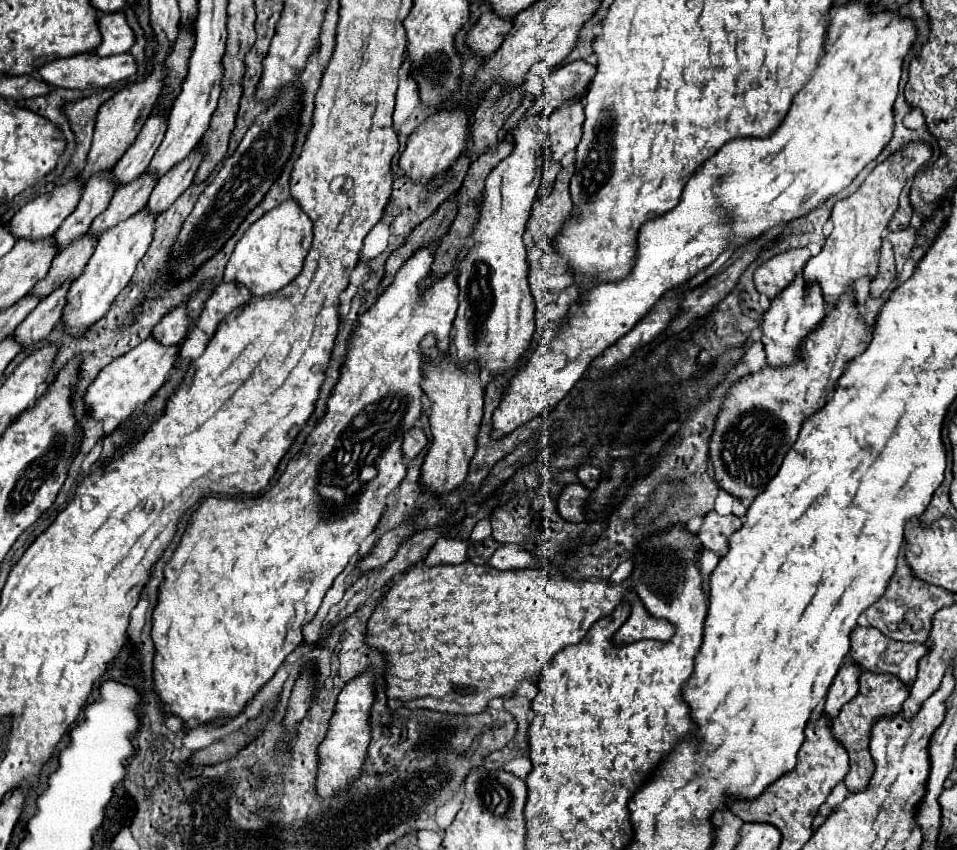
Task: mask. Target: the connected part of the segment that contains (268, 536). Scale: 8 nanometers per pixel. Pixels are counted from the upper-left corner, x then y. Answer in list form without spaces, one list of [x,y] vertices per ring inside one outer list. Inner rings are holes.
[[[426,245],[420,247],[396,273],[392,285],[378,297],[378,301],[360,317],[354,339],[350,343],[350,353],[346,357],[346,363],[342,367],[342,375],[338,385],[334,387],[332,397],[328,399],[328,409],[326,415],[320,419],[316,429],[308,437],[308,455],[306,455],[306,445],[304,449],[288,463],[286,471],[280,475],[274,487],[264,491],[258,497],[250,499],[236,499],[236,503],[230,503],[230,499],[224,497],[208,497],[204,503],[198,507],[198,511],[192,515],[192,521],[174,551],[174,557],[168,561],[164,567],[164,583],[160,585],[160,595],[158,595],[158,605],[152,615],[152,639],[156,645],[156,657],[154,657],[154,689],[164,701],[166,713],[178,715],[180,719],[198,719],[200,723],[214,723],[216,719],[222,717],[236,717],[242,713],[246,703],[260,691],[264,683],[268,683],[276,669],[282,665],[282,661],[302,643],[302,627],[316,615],[326,591],[332,587],[334,579],[344,571],[348,561],[358,555],[360,543],[374,533],[384,509],[386,509],[386,497],[400,485],[400,481],[406,477],[406,463],[404,463],[404,453],[402,453],[402,439],[404,435],[416,425],[416,421],[422,415],[422,375],[424,375],[424,359],[420,351],[420,343],[426,335],[434,335],[436,339],[436,349],[440,349],[442,355],[450,351],[450,329],[452,321],[456,317],[458,309],[458,261],[450,273],[446,273],[442,279],[434,281],[426,289],[422,289],[418,283],[432,277],[432,263],[434,263],[434,253],[436,245]],[[364,467],[374,467],[376,477],[372,477],[368,483],[364,483]]]

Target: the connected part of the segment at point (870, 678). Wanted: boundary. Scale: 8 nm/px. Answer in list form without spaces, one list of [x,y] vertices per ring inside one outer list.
[[[862,673],[860,677],[860,691],[854,699],[850,699],[838,713],[838,717],[834,717],[834,725],[832,725],[832,733],[834,737],[838,737],[842,741],[842,745],[846,747],[848,755],[850,755],[850,771],[844,777],[844,785],[850,793],[858,793],[862,789],[868,787],[872,773],[874,773],[874,761],[872,755],[868,751],[868,743],[870,743],[870,735],[872,735],[872,727],[874,721],[882,719],[882,717],[894,717],[900,713],[902,703],[908,697],[908,687],[894,675],[890,673]]]

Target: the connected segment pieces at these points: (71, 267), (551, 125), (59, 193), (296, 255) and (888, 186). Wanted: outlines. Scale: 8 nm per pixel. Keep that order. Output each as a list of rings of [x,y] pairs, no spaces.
[[[86,235],[82,237],[82,241],[78,241],[78,245],[70,245],[66,253],[58,253],[52,261],[48,275],[42,281],[38,281],[38,285],[34,285],[30,295],[42,299],[42,297],[48,297],[52,291],[56,291],[62,283],[76,281],[84,273],[88,259],[94,253],[94,243],[96,241]]]
[[[578,97],[566,99],[566,103],[554,109],[552,115],[544,121],[542,129],[548,139],[548,153],[554,161],[560,161],[564,153],[576,149],[578,139],[582,137],[582,121],[584,109]]]
[[[78,179],[68,181],[66,185],[58,185],[48,195],[40,195],[34,201],[26,203],[12,221],[8,223],[10,235],[20,241],[42,241],[56,233],[56,229],[64,223],[64,219],[74,211],[80,201],[82,185]]]
[[[288,199],[276,209],[262,215],[238,241],[226,269],[224,283],[240,283],[250,289],[252,295],[262,297],[286,287],[300,271],[304,257],[312,245],[312,221],[298,207],[296,201]]]
[[[924,143],[908,145],[906,149],[890,155],[884,163],[876,165],[874,171],[866,177],[856,193],[846,199],[840,199],[830,215],[834,223],[832,233],[828,235],[822,251],[812,257],[804,267],[804,281],[812,287],[814,283],[820,285],[824,301],[836,305],[838,299],[852,291],[854,283],[862,277],[874,279],[878,275],[878,257],[880,257],[880,239],[882,231],[888,227],[894,211],[898,209],[898,197],[912,173],[920,171],[922,165],[926,167],[932,159],[932,149]]]

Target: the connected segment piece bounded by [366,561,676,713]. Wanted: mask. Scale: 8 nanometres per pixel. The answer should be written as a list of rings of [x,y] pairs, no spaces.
[[[472,561],[460,565],[422,565],[410,569],[388,589],[386,597],[374,611],[374,617],[370,617],[370,637],[366,641],[388,655],[388,671],[384,677],[388,685],[386,695],[390,709],[398,709],[400,703],[408,709],[422,707],[448,713],[482,713],[488,709],[492,699],[514,697],[520,683],[540,677],[542,669],[558,651],[582,641],[588,627],[592,627],[598,617],[604,617],[604,609],[616,609],[622,601],[630,603],[630,617],[616,631],[612,639],[614,645],[626,645],[638,639],[672,639],[676,627],[670,621],[646,613],[644,603],[632,589],[612,585],[604,579],[554,579],[536,567],[500,571],[490,565],[476,565]]]

